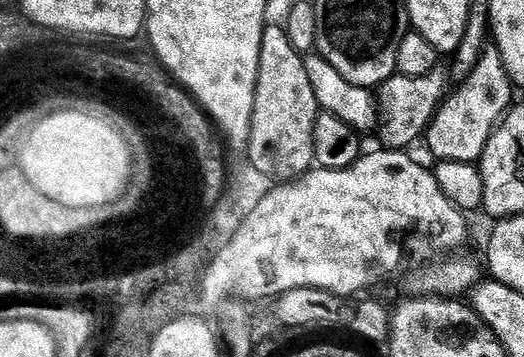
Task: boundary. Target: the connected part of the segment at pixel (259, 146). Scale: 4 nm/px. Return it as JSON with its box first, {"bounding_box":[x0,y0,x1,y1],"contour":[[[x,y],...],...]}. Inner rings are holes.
{"bounding_box":[246,26,321,177],"contour":[[[264,26],[261,37],[261,61],[251,118],[251,142],[246,151],[251,163],[265,174],[277,177],[281,173],[287,175],[283,177],[302,177],[315,163],[313,133],[321,108],[313,93],[313,85],[309,85],[304,56],[293,49],[286,26],[271,26]]]}

